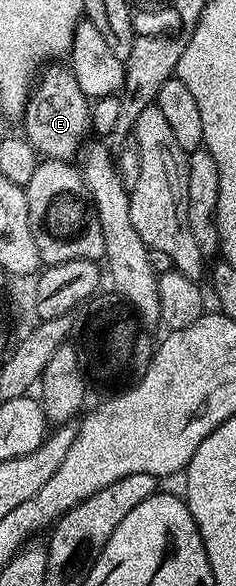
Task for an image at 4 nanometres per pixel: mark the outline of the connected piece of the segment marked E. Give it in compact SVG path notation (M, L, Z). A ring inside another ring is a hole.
M61 63L42 68L35 81L35 89L36 92L25 103L25 140L31 143L33 150L42 158L72 162L86 144L85 132L88 134L91 129L90 99L80 90L73 70L64 64L61 66Z

